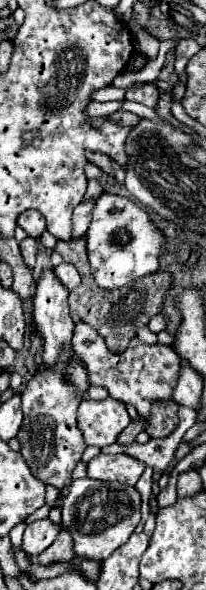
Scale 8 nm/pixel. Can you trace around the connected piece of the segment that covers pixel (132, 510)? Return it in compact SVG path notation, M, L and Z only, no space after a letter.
M90 477L76 479L62 505L62 525L74 537L74 553L88 559L106 559L124 545L140 523L140 493L136 487L118 481L96 481Z

